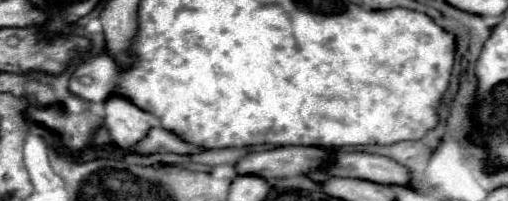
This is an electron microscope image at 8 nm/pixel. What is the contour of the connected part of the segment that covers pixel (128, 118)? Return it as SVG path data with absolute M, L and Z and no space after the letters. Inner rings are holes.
M109 96L109 100L105 100L100 141L111 141L121 148L129 148L157 124L159 122L151 112L137 108L131 100L125 100L125 96Z

